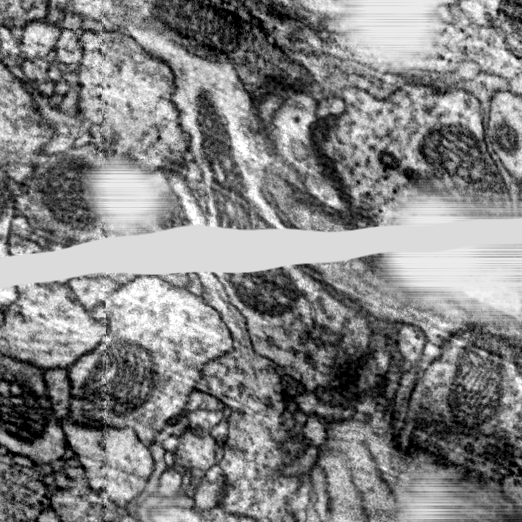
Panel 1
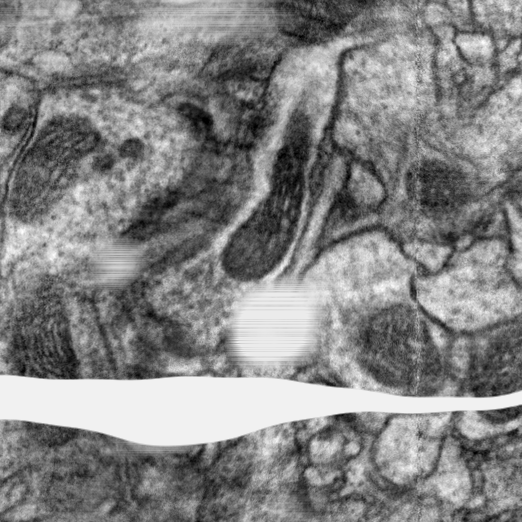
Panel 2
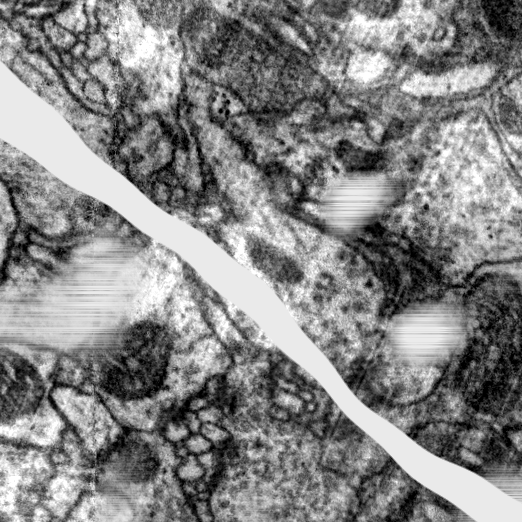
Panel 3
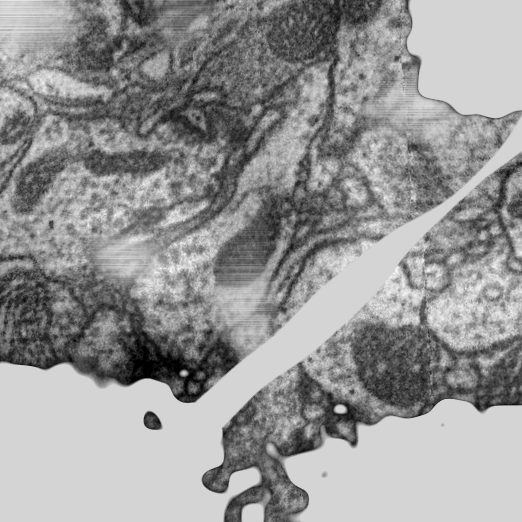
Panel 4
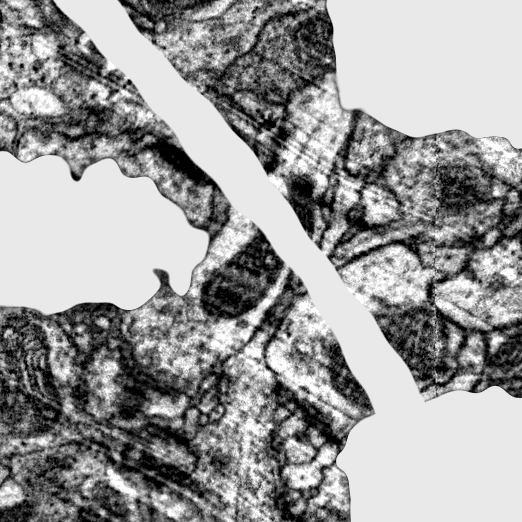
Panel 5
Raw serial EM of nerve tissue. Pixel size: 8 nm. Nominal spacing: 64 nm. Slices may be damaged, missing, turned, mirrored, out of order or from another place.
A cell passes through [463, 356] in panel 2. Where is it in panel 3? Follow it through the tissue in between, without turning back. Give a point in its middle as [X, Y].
[71, 373]

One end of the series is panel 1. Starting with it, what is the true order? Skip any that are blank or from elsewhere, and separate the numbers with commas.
1, 2, 5, 4, 3

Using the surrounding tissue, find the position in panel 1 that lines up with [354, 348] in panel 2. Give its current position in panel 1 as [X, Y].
[167, 375]

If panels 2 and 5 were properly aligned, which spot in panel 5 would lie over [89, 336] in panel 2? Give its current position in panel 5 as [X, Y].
[69, 371]

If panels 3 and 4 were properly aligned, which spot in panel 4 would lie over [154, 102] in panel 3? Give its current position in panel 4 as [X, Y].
[361, 97]

